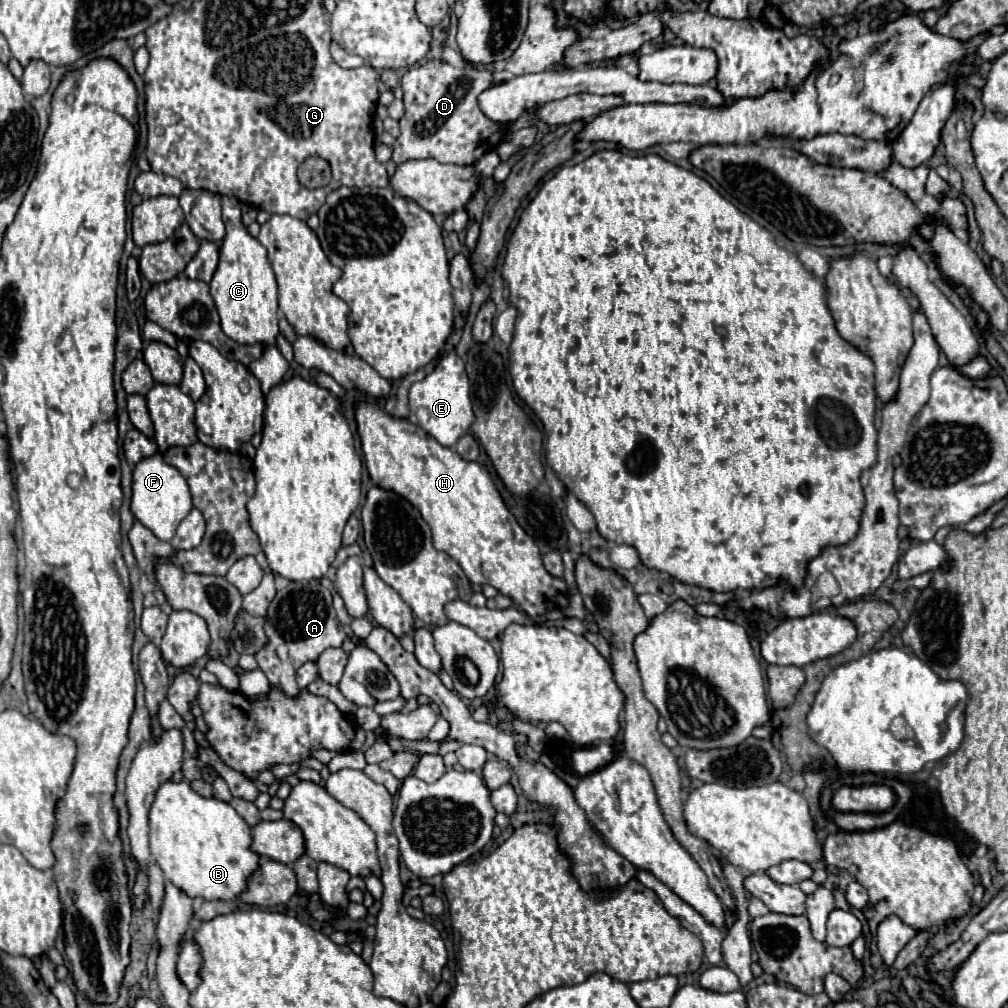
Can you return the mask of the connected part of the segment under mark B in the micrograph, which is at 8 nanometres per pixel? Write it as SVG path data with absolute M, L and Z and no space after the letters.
M165 781L153 801L149 813L149 839L151 839L151 857L161 867L167 881L177 889L185 891L191 899L203 897L205 901L233 901L241 891L245 891L249 877L259 867L259 855L251 851L251 827L239 817L239 813L219 799L205 799L197 795L187 781L171 783Z

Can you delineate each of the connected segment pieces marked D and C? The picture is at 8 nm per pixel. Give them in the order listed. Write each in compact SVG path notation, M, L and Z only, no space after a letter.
M429 59L425 63L417 63L409 67L409 71L401 79L403 87L403 103L405 103L405 117L401 123L401 135L397 137L393 145L393 161L405 163L411 159L437 159L439 163L455 163L455 165L473 165L477 159L481 159L487 151L493 151L499 141L503 141L505 131L509 125L493 123L487 119L481 109L477 107L477 95L493 85L491 71L485 67L467 67L457 69L449 63L443 63L441 59Z
M223 197L223 221L225 239L219 247L219 265L211 279L211 295L215 299L221 327L227 337L237 343L253 345L265 343L273 345L279 333L277 325L277 281L271 269L265 247L249 235L241 221L241 201L233 197Z

